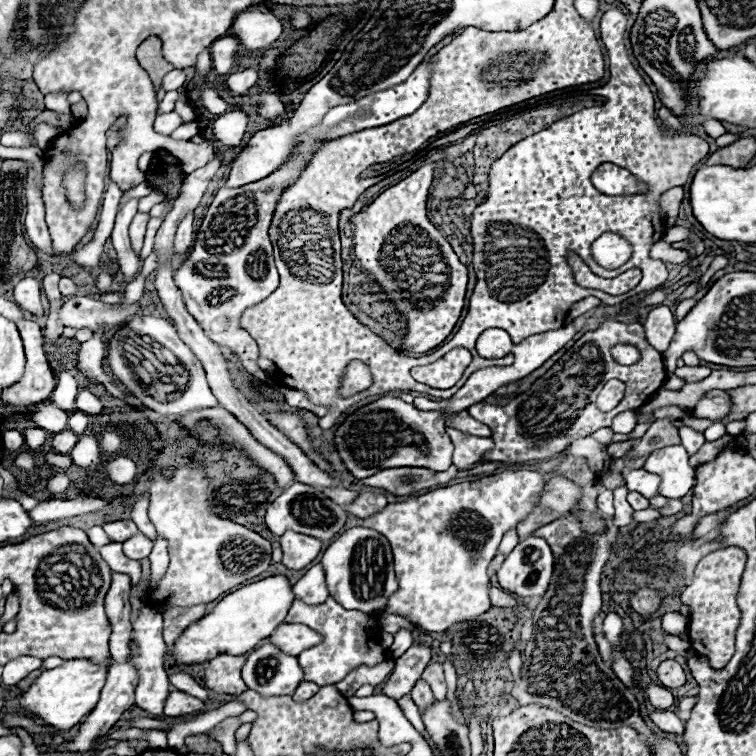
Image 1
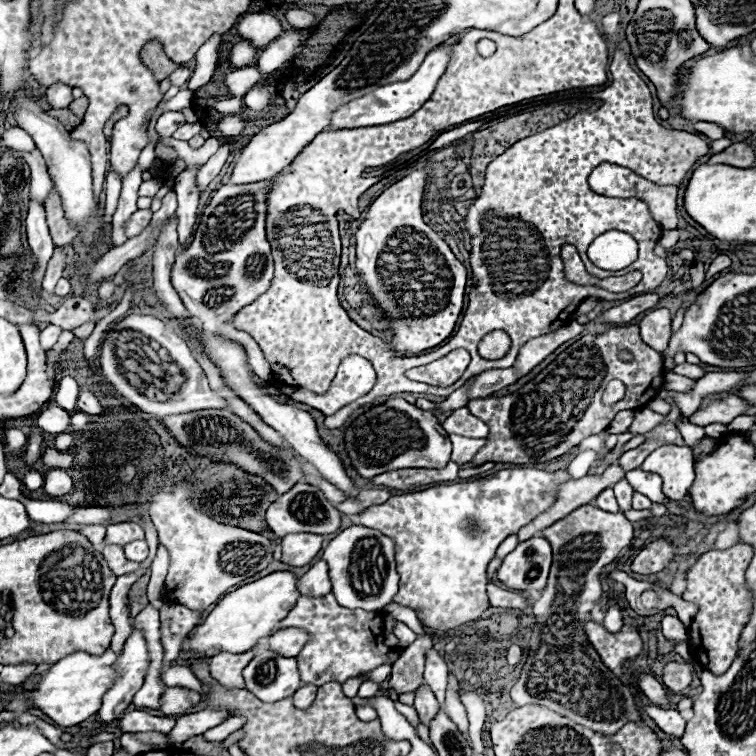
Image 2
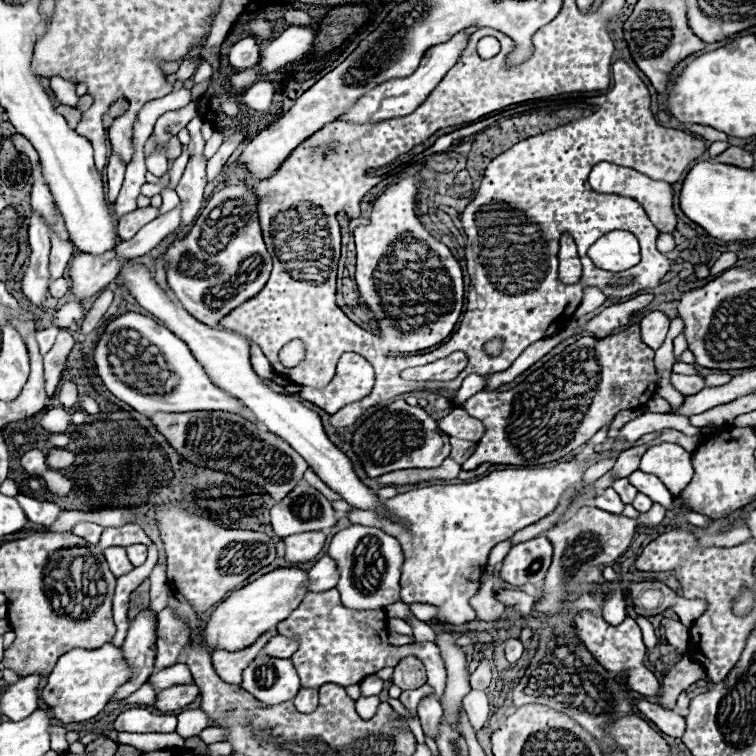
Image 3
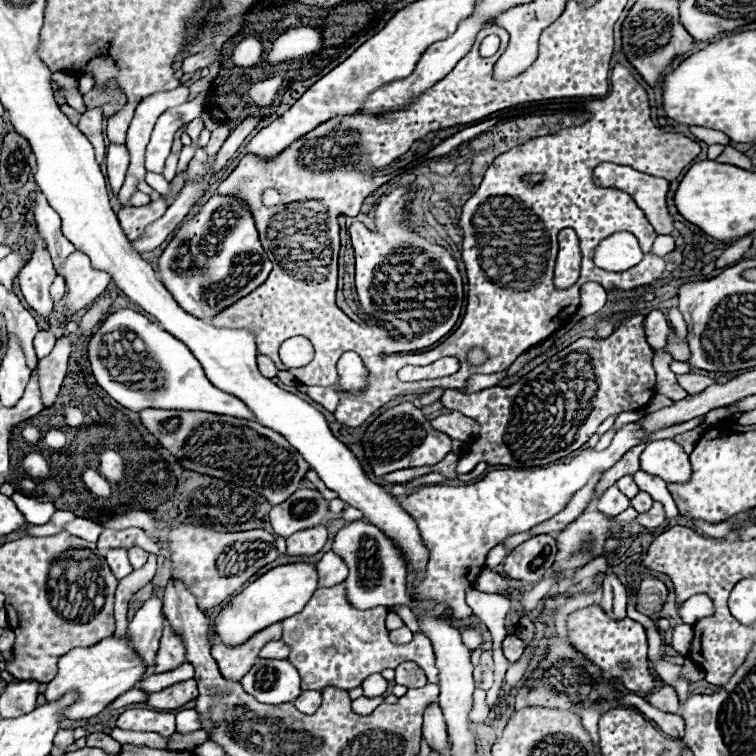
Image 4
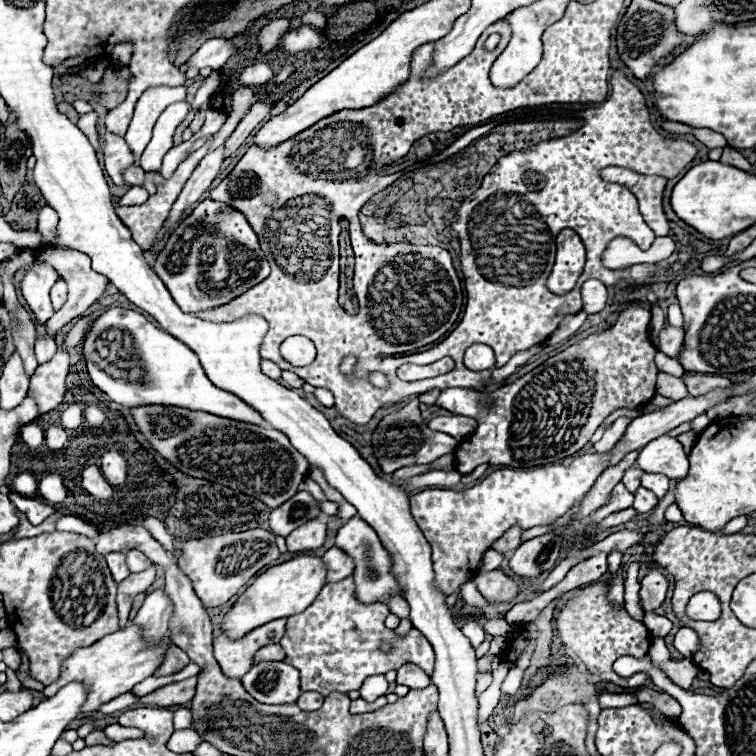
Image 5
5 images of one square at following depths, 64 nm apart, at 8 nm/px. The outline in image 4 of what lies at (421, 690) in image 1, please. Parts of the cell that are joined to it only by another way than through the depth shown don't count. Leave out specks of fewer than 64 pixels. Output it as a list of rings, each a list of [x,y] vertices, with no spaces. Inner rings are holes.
[[[428,704],[424,710],[424,738],[430,748],[436,748],[438,752],[446,750],[448,744],[448,732],[446,732],[446,722],[442,718],[442,710],[438,704]]]

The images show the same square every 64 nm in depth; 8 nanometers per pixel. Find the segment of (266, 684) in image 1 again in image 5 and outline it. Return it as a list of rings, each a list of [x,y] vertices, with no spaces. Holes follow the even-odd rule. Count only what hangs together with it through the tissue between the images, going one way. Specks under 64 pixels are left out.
[[[286,662],[254,664],[242,684],[262,704],[294,704],[300,696],[300,674]]]

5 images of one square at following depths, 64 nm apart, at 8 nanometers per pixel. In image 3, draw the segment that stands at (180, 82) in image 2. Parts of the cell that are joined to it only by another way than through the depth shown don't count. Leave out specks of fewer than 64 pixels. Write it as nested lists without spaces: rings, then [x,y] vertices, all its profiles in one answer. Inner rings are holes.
[[[192,56],[192,58],[186,58],[186,60],[184,60],[182,64],[180,64],[178,72],[176,72],[176,80],[184,82],[184,80],[192,78],[192,74],[196,72],[196,68],[198,68],[198,56]]]

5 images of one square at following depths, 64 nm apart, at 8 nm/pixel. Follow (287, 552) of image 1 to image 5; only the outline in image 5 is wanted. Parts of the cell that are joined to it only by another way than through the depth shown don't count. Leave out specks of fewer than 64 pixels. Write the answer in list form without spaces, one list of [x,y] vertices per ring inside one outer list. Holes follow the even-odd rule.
[[[324,518],[310,520],[308,524],[296,528],[288,538],[288,552],[308,552],[308,550],[318,550],[324,544],[326,538],[326,522]]]

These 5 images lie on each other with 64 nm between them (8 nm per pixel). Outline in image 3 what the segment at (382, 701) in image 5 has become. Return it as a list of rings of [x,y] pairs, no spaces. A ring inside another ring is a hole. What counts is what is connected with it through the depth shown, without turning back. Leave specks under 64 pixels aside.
[[[374,696],[374,698],[358,698],[356,700],[356,712],[364,718],[364,720],[370,720],[374,714],[376,714],[376,710],[378,710],[378,704],[380,704],[380,698],[378,696]]]

